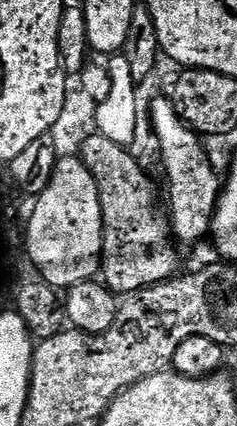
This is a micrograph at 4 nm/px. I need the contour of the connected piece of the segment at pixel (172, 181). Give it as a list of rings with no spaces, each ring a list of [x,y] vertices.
[[[172,98],[157,99],[149,107],[149,119],[153,122],[153,135],[157,138],[157,147],[161,150],[161,163],[165,166],[165,179],[169,182],[169,211],[167,207],[167,218],[171,224],[171,235],[178,244],[197,243],[201,238],[210,234],[213,225],[213,212],[217,206],[219,194],[219,179],[205,156],[205,147],[202,136],[193,131],[175,113],[175,105]]]

